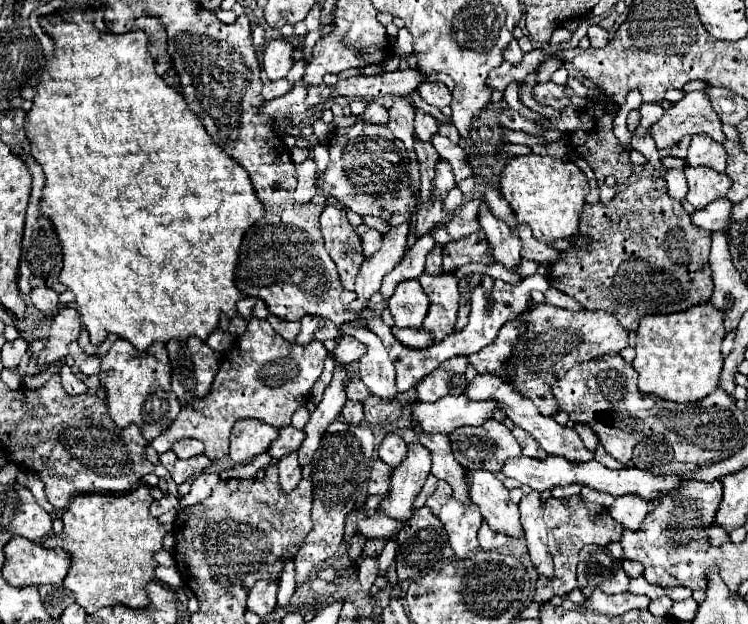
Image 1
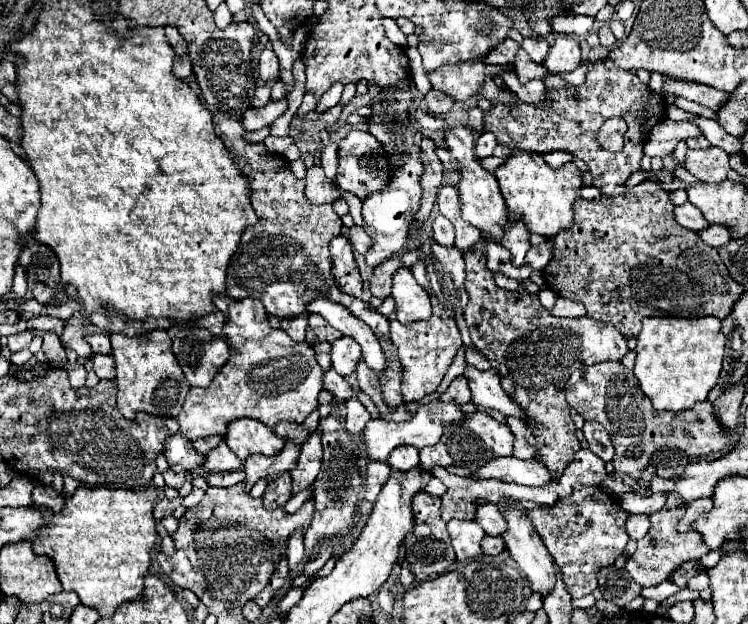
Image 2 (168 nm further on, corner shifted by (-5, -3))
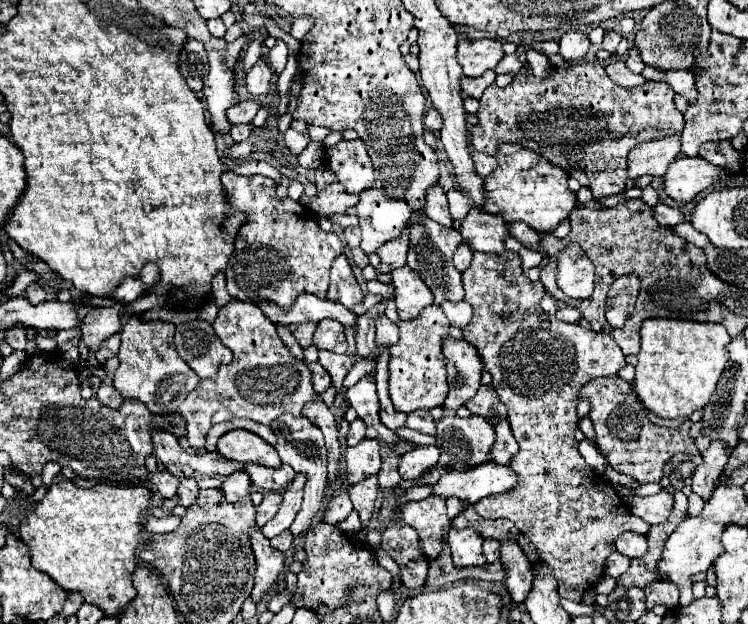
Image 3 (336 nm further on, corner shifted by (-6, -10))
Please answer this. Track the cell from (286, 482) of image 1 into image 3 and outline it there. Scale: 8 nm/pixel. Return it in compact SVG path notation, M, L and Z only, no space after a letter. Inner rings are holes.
M267 492L263 496L263 502L257 506L257 516L255 516L255 522L259 528L263 528L277 514L281 500L283 500L283 494L279 492Z

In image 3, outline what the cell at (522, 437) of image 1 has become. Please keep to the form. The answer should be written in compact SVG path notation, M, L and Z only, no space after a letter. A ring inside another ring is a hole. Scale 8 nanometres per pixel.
M503 420L499 426L495 426L495 432L497 432L497 440L495 440L495 448L491 448L491 462L509 464L507 460L511 460L517 452L517 442L513 440L509 422Z

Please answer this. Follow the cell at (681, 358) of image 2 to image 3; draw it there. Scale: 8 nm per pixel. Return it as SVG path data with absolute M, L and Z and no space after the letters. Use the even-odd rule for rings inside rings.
M653 318L645 320L641 326L641 352L639 352L639 364L637 374L633 380L633 388L641 402L655 412L661 418L679 418L679 416L691 416L695 410L707 406L707 400L711 398L717 380L721 372L727 366L727 344L731 342L731 336L727 330L719 324L711 322L687 322L687 320L663 320Z

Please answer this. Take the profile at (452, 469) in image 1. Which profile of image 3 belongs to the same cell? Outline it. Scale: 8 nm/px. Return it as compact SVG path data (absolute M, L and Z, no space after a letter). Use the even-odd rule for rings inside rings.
M503 542L501 552L503 566L507 568L507 590L513 598L513 602L521 604L527 598L527 592L531 592L531 568L529 560L519 548L517 542Z

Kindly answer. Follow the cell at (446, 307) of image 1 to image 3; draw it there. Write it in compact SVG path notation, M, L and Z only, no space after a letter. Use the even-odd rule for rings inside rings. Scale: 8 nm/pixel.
M415 212L415 216L411 216L411 224L407 224L407 228L409 228L407 264L415 272L419 272L423 282L427 282L427 286L431 288L431 292L435 296L435 304L441 304L443 300L461 302L463 300L461 274L455 270L453 260L451 260L453 252L459 248L459 242L463 240L459 236L459 230L455 230L453 226L451 228L441 226L435 220L431 220L429 216L425 216L423 212Z

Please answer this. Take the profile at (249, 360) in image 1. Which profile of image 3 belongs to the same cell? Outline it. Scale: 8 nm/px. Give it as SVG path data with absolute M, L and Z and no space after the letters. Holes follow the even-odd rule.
M231 300L229 304L225 304L223 308L219 308L219 316L217 320L213 322L213 328L219 336L219 340L231 348L233 352L233 362L223 366L215 380L201 380L197 384L197 388L187 396L187 400L181 404L179 412L185 416L187 420L187 440L193 448L203 448L203 442L205 442L205 436L211 428L211 424L217 424L217 422L225 422L225 420L231 420L231 418L251 418L259 424L265 424L269 426L279 414L295 414L299 416L305 402L309 402L313 396L315 396L315 390L313 390L313 384L311 384L311 372L309 368L299 360L295 358L287 348L285 344L281 342L281 338L277 336L277 330L275 330L275 324L271 324L261 308L253 302L241 302L241 300Z

